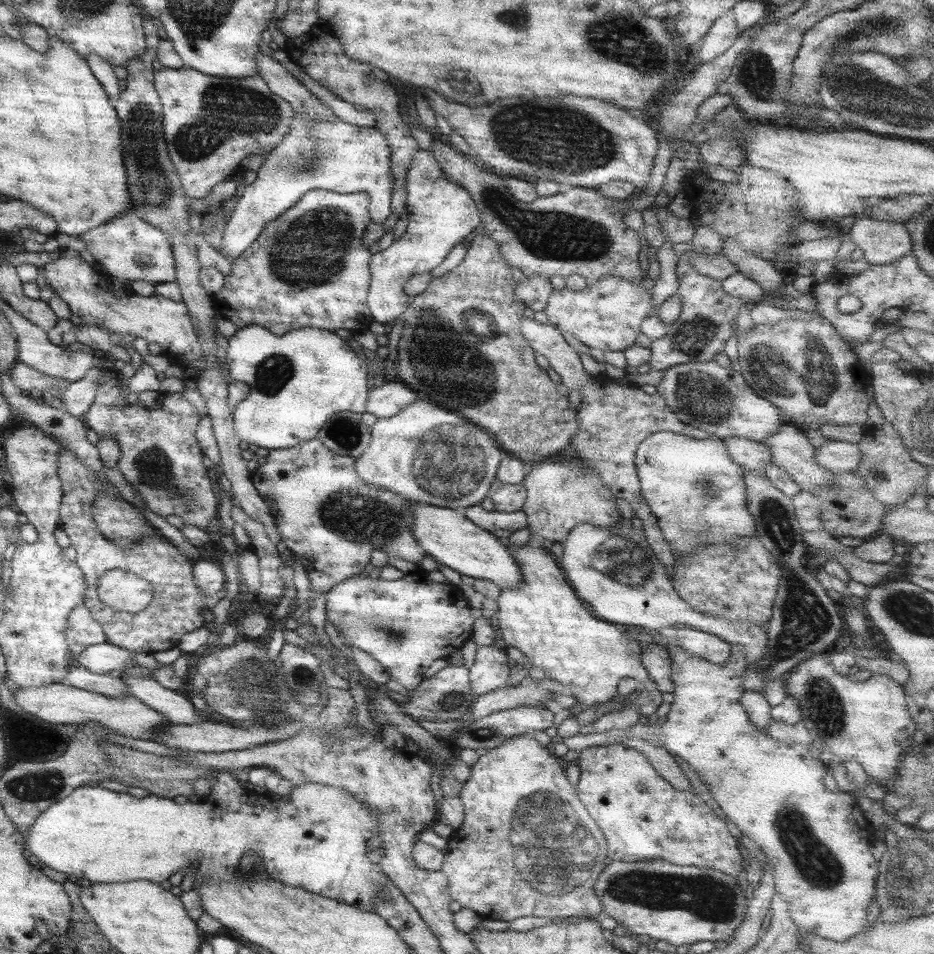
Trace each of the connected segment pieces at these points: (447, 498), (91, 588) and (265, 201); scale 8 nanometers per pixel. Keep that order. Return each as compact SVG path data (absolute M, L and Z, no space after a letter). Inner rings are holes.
M418 400L390 418L377 418L371 426L368 448L355 459L355 469L365 483L396 493L407 501L463 511L466 507L480 505L487 497L504 454L495 439L477 424Z
M65 448L60 451L57 460L58 474L61 480L61 487L63 495L61 498L61 505L59 508L59 520L57 528L64 530L66 536L70 540L70 546L76 550L76 565L83 572L84 582L86 584L86 591L84 592L84 605L88 607L91 612L91 617L103 628L105 634L105 642L126 650L132 653L148 653L154 654L169 650L178 644L183 634L192 632L197 628L203 626L204 611L212 611L214 606L224 598L225 589L214 593L212 596L202 595L198 591L198 587L194 584L194 562L184 556L184 552L172 545L166 537L162 536L156 528L152 526L152 531L141 538L136 544L131 546L115 546L112 542L104 538L104 535L96 529L96 523L92 519L91 508L93 500L98 493L110 493L111 495L118 495L122 497L118 490L104 477L103 474L95 474L93 470L86 468L69 450ZM108 570L128 570L136 577L144 579L152 585L152 602L147 604L145 609L139 610L135 613L126 611L117 611L104 603L100 602L98 592L96 590L96 583L102 576L103 572Z
M295 113L284 138L261 156L261 161L256 180L246 186L223 232L223 250L220 253L230 262L240 257L269 222L282 216L312 190L368 194L371 220L378 224L385 222L391 214L391 148L384 134L374 127L360 128L339 119L332 122L310 120L304 114Z

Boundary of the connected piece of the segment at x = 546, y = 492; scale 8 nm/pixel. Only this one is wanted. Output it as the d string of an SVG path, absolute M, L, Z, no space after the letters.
M576 460L565 463L543 461L532 466L522 484L527 490L522 511L528 519L528 530L544 540L562 544L566 536L581 523L608 529L626 521L620 516L615 498L597 476L585 472Z

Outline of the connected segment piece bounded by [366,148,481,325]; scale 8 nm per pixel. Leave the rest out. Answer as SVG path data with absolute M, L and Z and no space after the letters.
M419 149L414 153L406 172L407 232L390 251L379 252L369 262L371 281L366 306L372 320L380 324L395 322L408 306L404 285L415 274L432 272L456 244L467 242L480 224L479 210L463 187L450 182L430 150Z

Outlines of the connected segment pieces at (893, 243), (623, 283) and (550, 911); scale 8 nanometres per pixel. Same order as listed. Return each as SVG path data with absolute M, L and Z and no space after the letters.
M861 216L852 224L847 236L871 265L892 264L911 254L911 236L904 224L893 227L879 222L867 223Z
M613 274L601 278L584 290L553 290L548 297L544 314L550 326L560 332L569 332L588 348L620 352L635 345L642 322L654 311L657 312L657 308L653 308L651 288L642 282L630 282L625 277Z
M521 734L479 756L478 761L471 768L468 780L462 783L459 798L464 806L464 820L454 830L453 835L447 838L448 845L441 871L446 876L451 897L461 904L462 909L470 908L470 910L474 910L482 920L504 920L504 922L527 916L552 920L570 918L570 916L601 918L604 915L602 901L594 890L594 884L596 884L598 876L602 874L602 870L606 868L609 862L607 858L607 840L595 820L588 814L586 808L578 799L577 790L566 778L566 772L556 760L556 755L550 754L546 747L542 747L534 739L533 735Z

